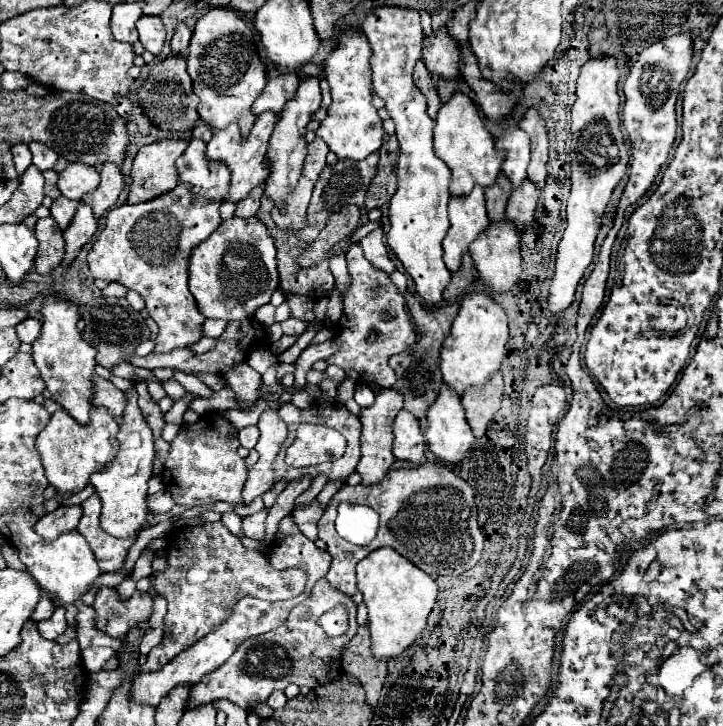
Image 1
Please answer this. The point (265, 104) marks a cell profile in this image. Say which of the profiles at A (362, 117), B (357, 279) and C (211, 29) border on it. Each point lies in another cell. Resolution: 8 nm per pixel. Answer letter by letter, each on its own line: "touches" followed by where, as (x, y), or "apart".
A: apart
B: apart
C: touches (258, 97)

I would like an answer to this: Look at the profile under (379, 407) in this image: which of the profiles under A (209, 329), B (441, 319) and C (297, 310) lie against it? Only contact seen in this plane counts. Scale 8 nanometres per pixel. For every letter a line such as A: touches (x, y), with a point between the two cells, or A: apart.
A: apart
B: touches (401, 394)
C: apart

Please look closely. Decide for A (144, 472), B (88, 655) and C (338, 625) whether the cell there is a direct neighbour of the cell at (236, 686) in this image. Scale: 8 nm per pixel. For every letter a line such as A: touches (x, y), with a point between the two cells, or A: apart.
A: apart
B: apart
C: touches (325, 613)

